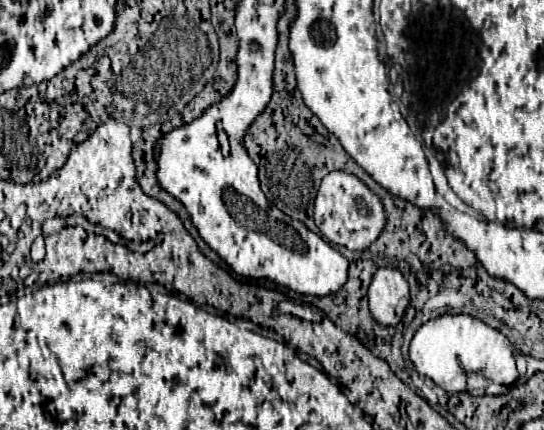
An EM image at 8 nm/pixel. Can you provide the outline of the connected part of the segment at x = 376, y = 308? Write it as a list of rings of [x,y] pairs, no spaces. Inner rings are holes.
[[[381,268],[373,276],[373,282],[369,286],[369,310],[377,324],[381,326],[395,326],[401,320],[401,314],[397,314],[397,304],[401,300],[409,300],[409,284],[403,278],[403,274],[397,268]]]

